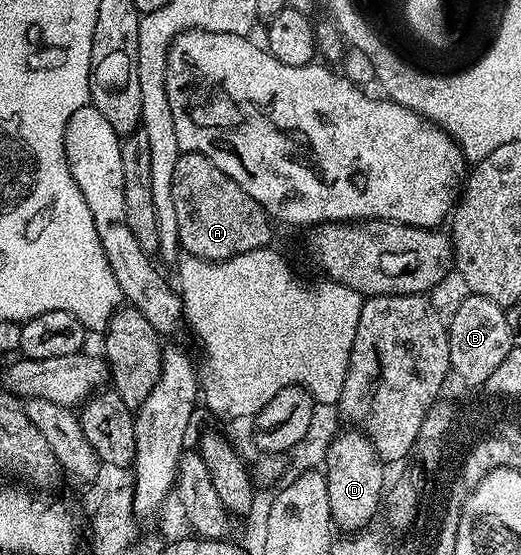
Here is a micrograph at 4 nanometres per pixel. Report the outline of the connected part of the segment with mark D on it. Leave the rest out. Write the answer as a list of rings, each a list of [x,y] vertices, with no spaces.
[[[349,433],[353,434],[334,436],[333,443],[325,454],[325,462],[329,465],[329,470],[326,469],[324,475],[334,527],[341,532],[360,532],[372,523],[369,521],[376,516],[377,509],[380,506],[382,509],[383,495],[387,490],[386,467],[379,461],[371,440],[365,433]]]

